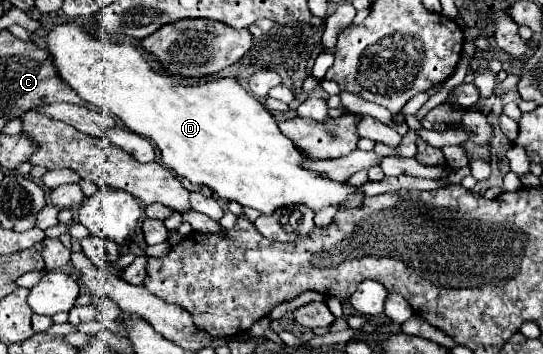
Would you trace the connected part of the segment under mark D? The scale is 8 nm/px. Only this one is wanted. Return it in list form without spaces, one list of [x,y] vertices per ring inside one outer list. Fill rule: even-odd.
[[[59,24],[55,26],[49,36],[47,36],[47,46],[49,46],[49,52],[53,54],[55,58],[55,64],[57,64],[57,72],[59,76],[83,98],[83,100],[89,104],[96,106],[99,111],[107,112],[109,114],[115,114],[117,118],[123,120],[123,124],[133,130],[135,134],[143,136],[143,138],[149,138],[159,150],[161,150],[161,162],[171,168],[177,176],[181,178],[187,178],[191,184],[199,184],[199,186],[209,186],[223,202],[239,202],[241,206],[249,206],[249,208],[255,208],[259,210],[261,214],[271,214],[275,212],[277,208],[281,206],[293,206],[293,204],[303,204],[307,208],[311,208],[313,212],[319,212],[323,208],[329,208],[329,206],[335,206],[337,210],[345,210],[345,208],[361,208],[363,200],[365,200],[365,194],[359,186],[353,186],[349,182],[335,182],[331,180],[329,176],[321,176],[317,172],[311,172],[307,168],[303,168],[305,162],[309,162],[307,154],[301,150],[301,148],[295,148],[295,144],[283,136],[283,132],[279,130],[279,124],[277,124],[277,118],[257,100],[253,98],[235,78],[219,78],[215,82],[208,81],[206,83],[198,83],[196,86],[183,86],[183,84],[175,84],[171,80],[171,76],[166,76],[166,74],[161,74],[160,72],[155,71],[152,66],[149,66],[147,60],[143,60],[143,56],[147,56],[139,46],[134,42],[134,39],[122,37],[122,36],[107,36],[103,32],[98,32],[98,38],[93,38],[89,36],[87,32],[83,32],[77,24]]]

